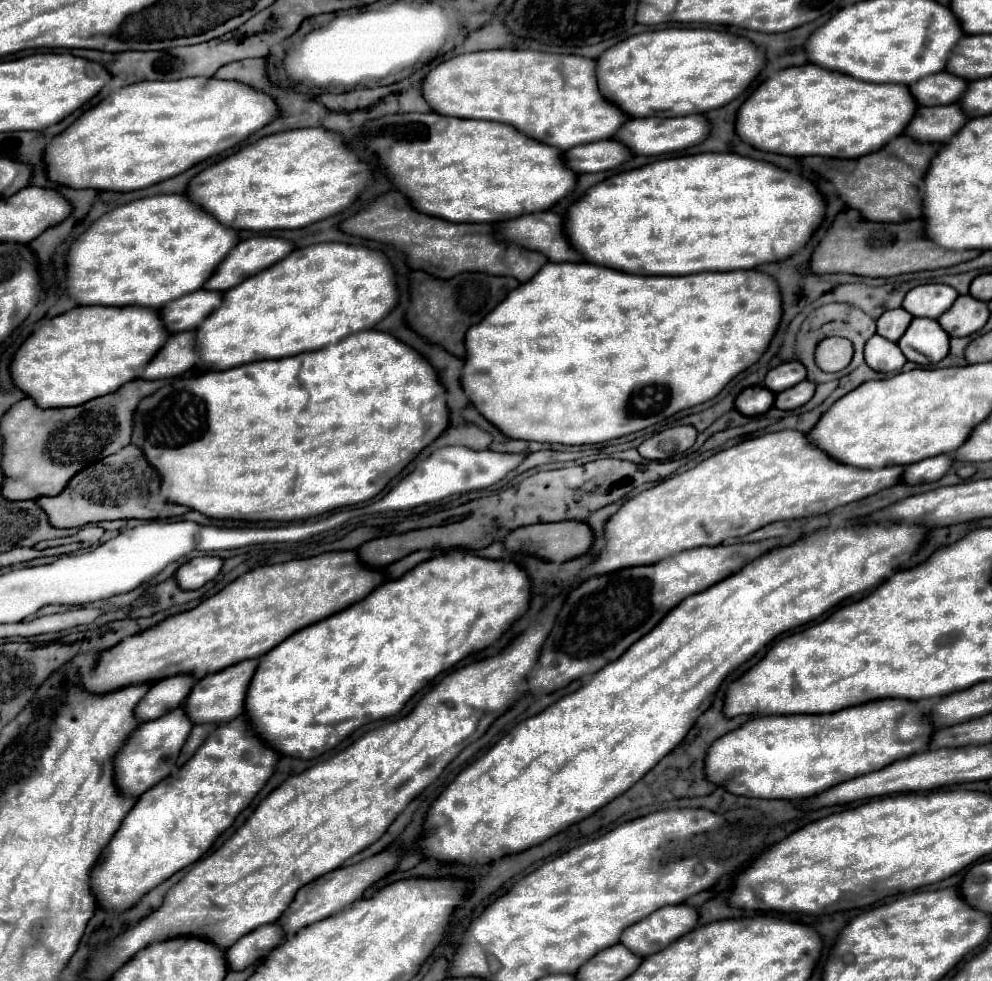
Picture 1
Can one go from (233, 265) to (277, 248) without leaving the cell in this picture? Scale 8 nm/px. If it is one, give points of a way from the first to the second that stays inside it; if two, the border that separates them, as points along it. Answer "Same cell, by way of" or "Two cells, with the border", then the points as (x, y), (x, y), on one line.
Same cell, by way of (241, 262), (262, 250)

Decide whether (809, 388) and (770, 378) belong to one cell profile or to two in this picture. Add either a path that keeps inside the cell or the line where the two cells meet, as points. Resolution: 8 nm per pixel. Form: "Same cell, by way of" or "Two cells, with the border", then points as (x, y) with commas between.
Two cells, with the border (774, 394), (779, 394), (781, 391), (790, 390), (790, 388), (797, 385), (797, 383), (806, 380)

